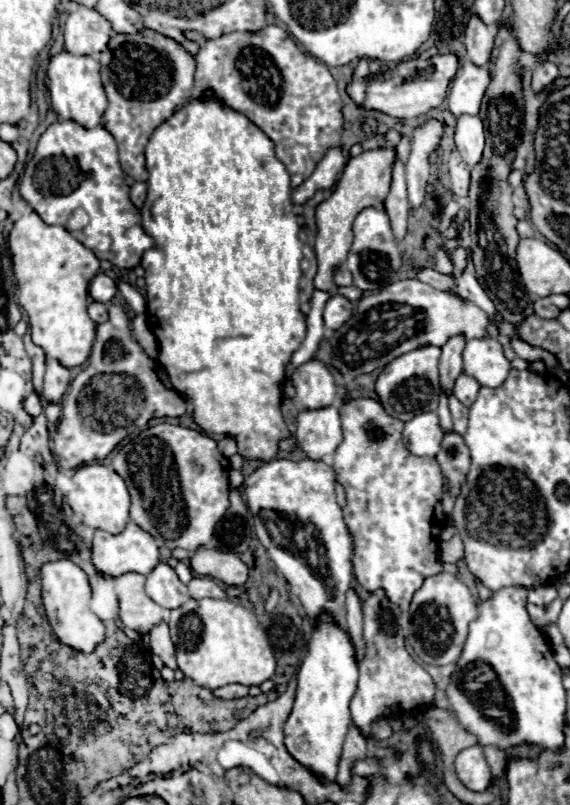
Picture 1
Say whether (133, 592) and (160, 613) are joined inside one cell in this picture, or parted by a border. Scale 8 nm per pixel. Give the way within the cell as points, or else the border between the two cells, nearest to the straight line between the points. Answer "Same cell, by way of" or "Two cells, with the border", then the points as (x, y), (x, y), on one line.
Same cell, by way of (147, 602)

